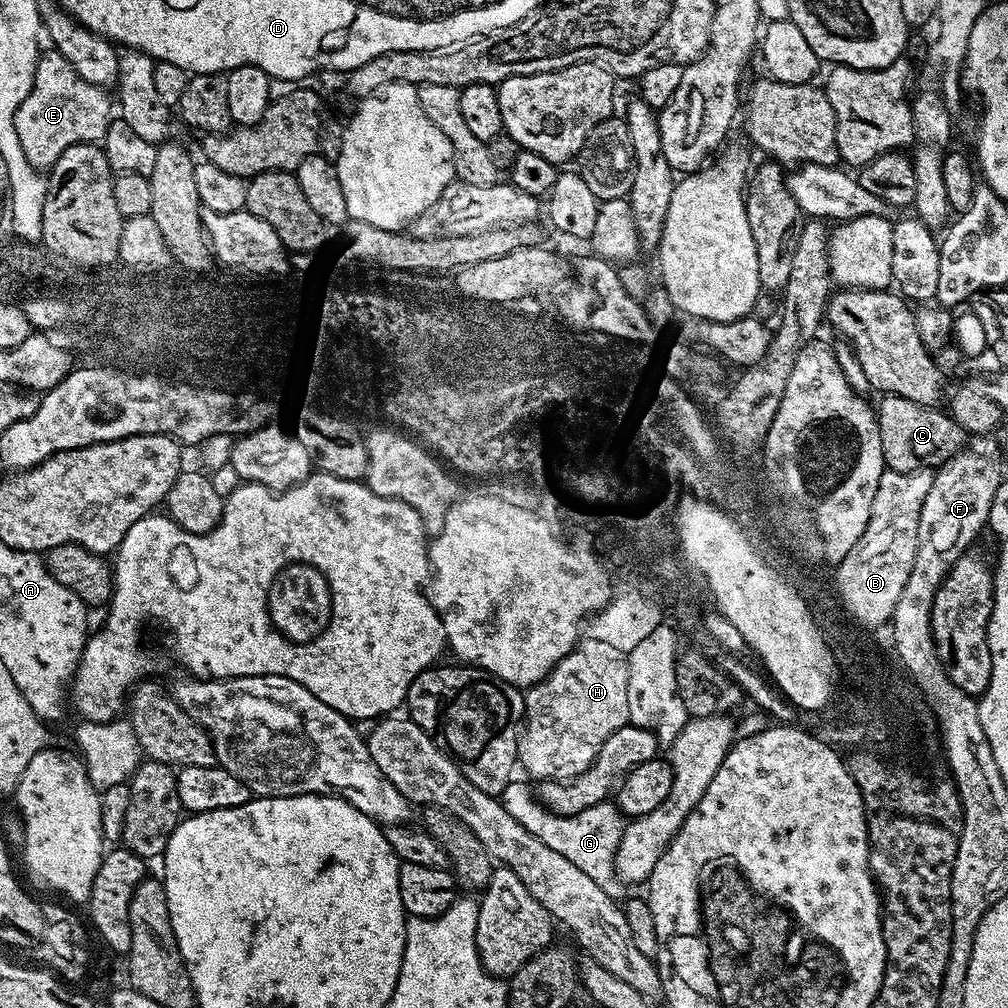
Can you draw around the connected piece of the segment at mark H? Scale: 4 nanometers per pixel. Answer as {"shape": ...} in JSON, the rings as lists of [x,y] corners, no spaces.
{"shape":[[[585,637],[575,649],[563,657],[551,669],[545,680],[525,691],[524,718],[519,744],[516,747],[517,761],[538,782],[567,783],[585,775],[598,758],[606,741],[629,720],[629,668],[624,654],[602,640]]]}

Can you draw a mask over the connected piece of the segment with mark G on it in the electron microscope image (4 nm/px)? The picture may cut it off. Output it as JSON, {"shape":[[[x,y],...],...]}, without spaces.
{"shape":[[[519,780],[508,783],[506,790],[503,791],[500,801],[511,816],[530,832],[538,840],[544,842],[549,848],[553,849],[581,871],[588,874],[589,878],[614,899],[621,899],[626,891],[625,885],[616,875],[616,854],[620,845],[621,838],[624,836],[626,825],[623,813],[619,807],[612,802],[602,801],[578,814],[572,816],[560,816],[544,806],[543,803],[536,801],[531,790]]]}

